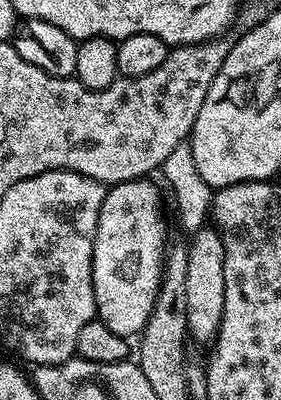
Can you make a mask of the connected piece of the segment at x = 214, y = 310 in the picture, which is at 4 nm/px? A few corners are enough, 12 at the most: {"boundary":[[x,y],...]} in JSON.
{"boundary":[[192,232],[183,301],[188,338],[211,345],[223,321],[225,246]]}

